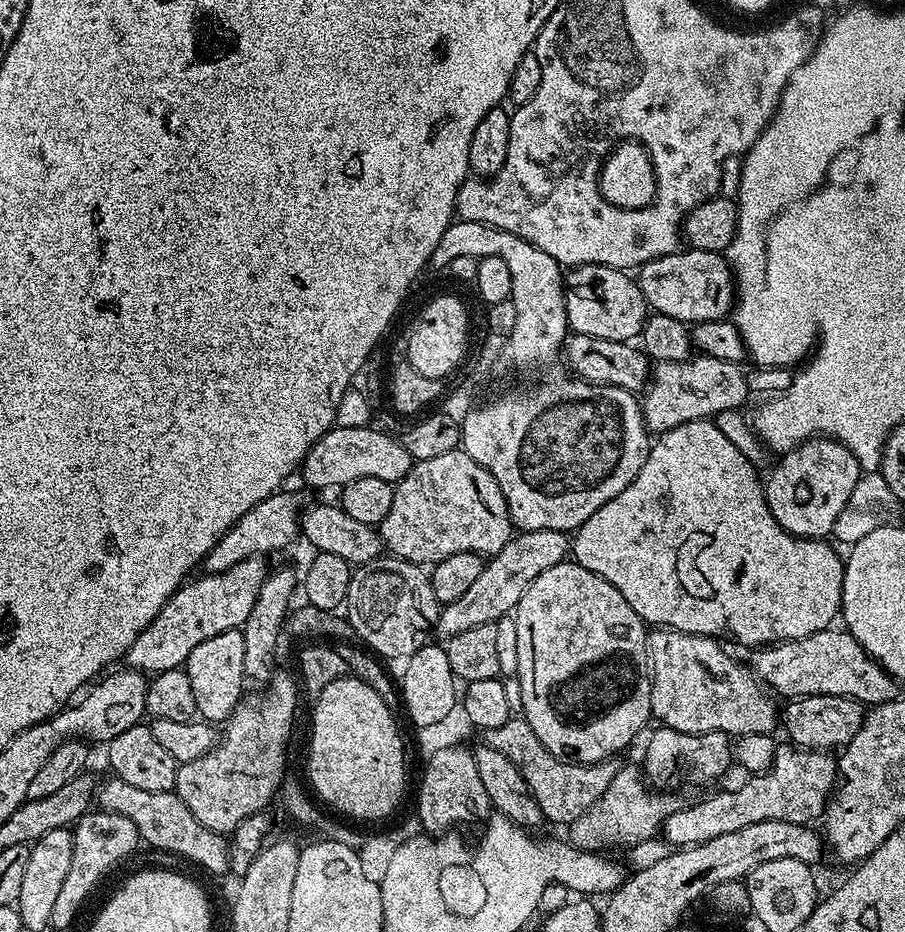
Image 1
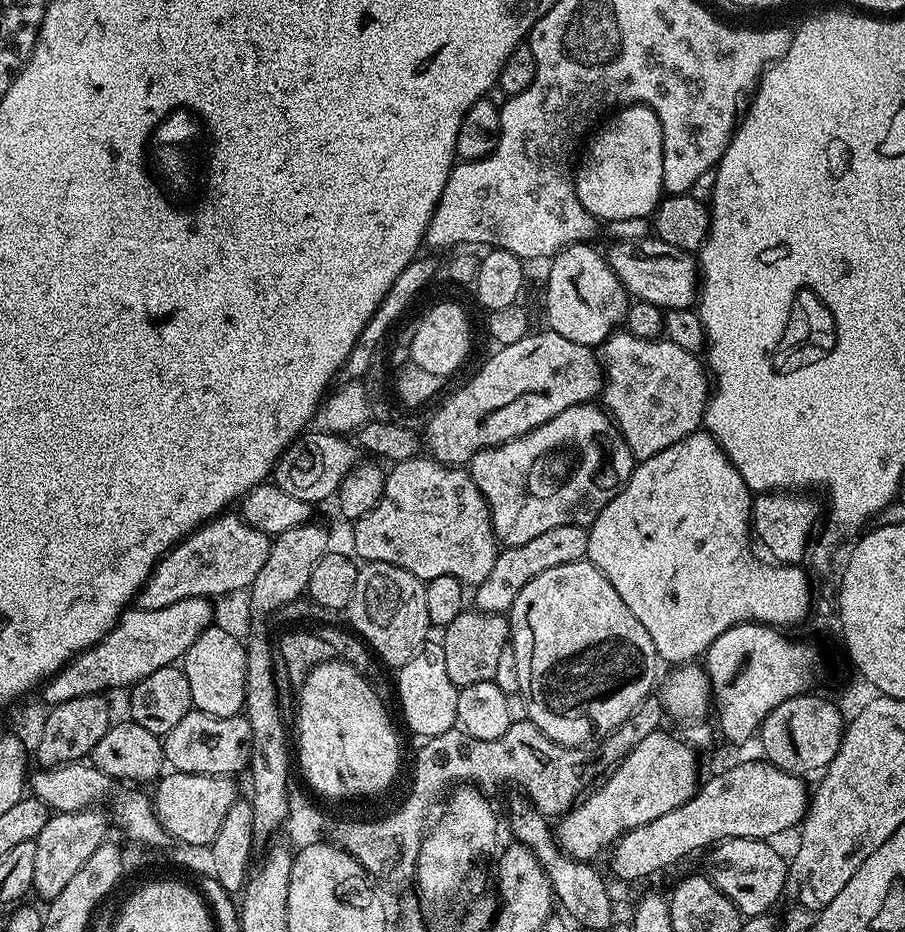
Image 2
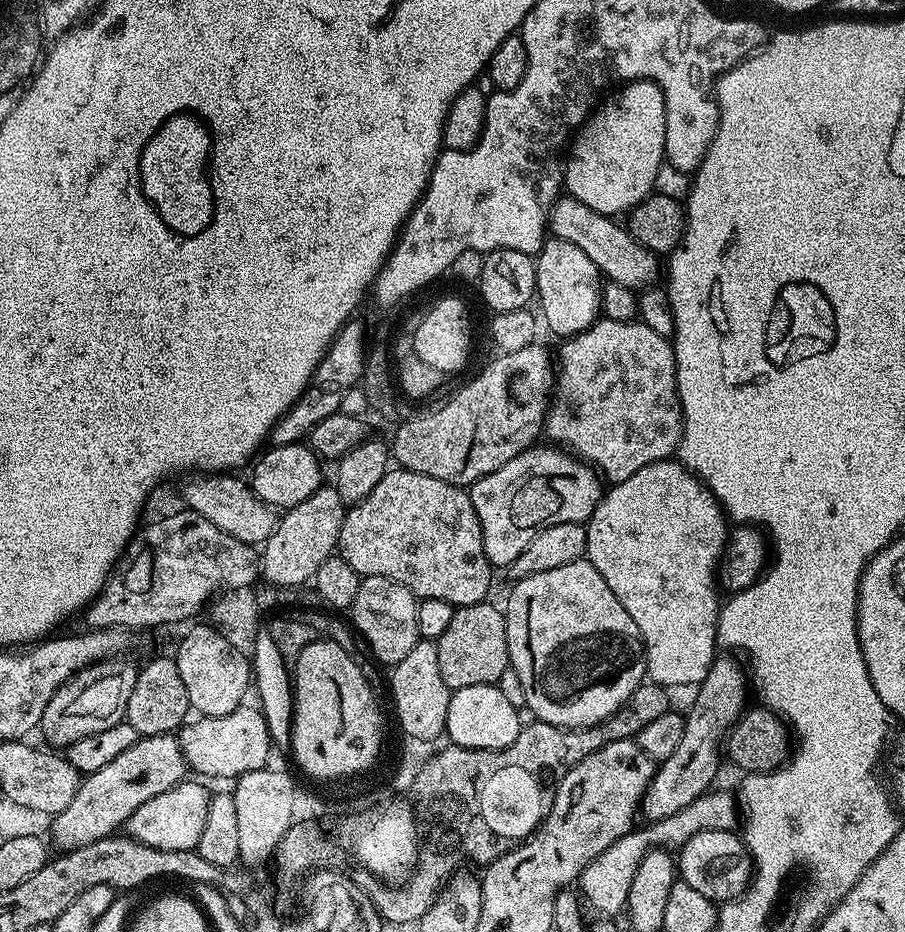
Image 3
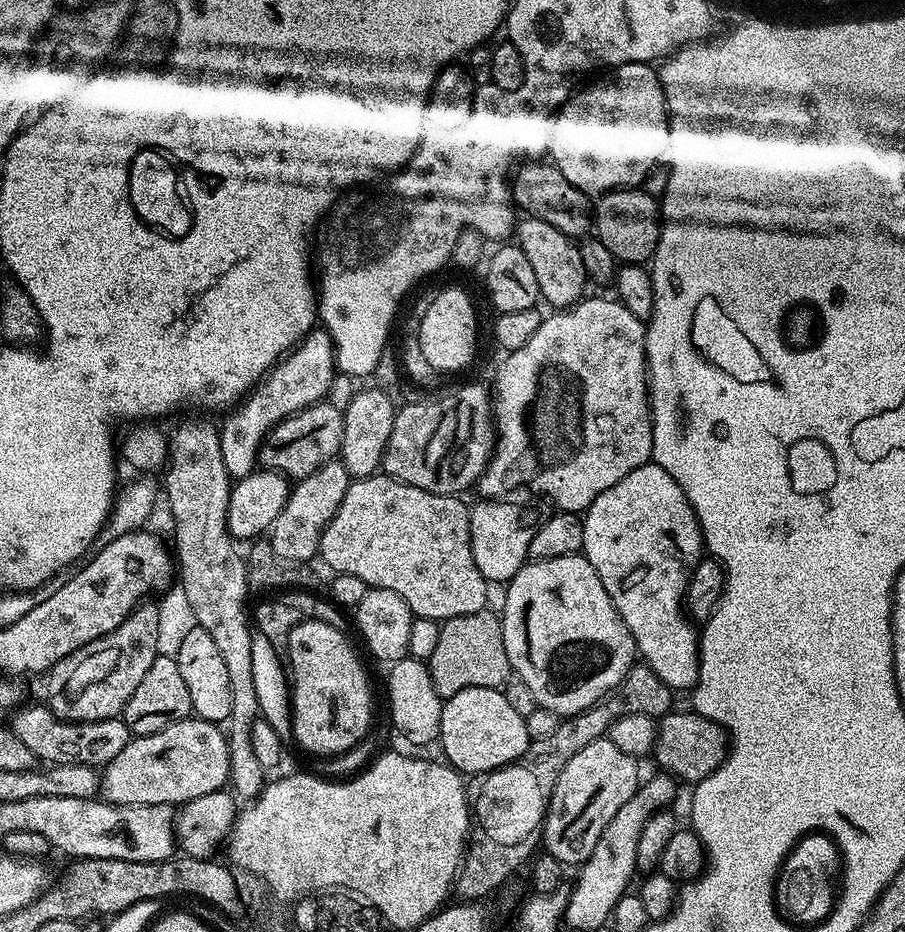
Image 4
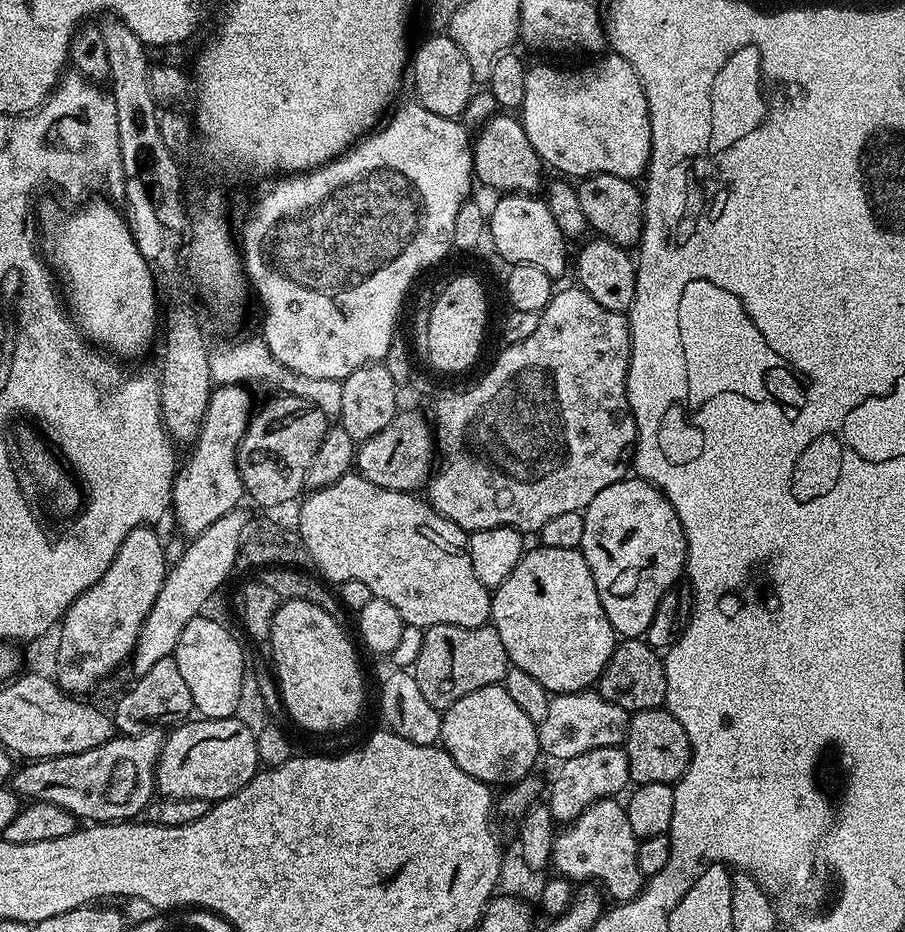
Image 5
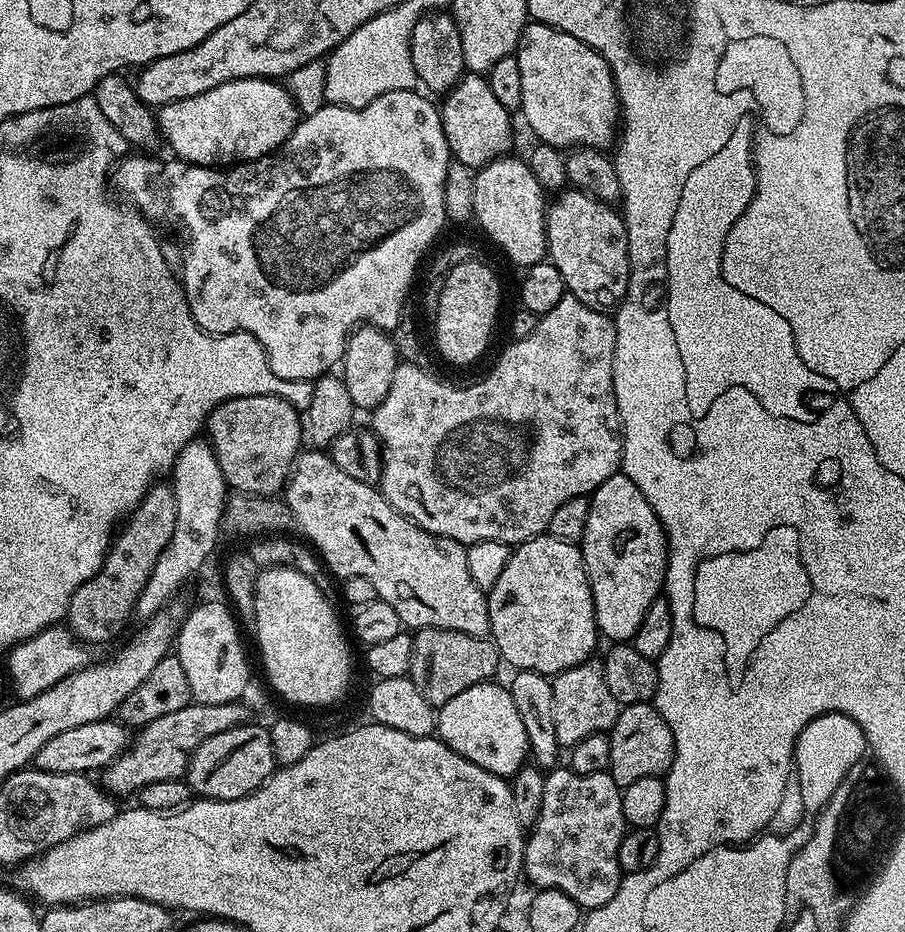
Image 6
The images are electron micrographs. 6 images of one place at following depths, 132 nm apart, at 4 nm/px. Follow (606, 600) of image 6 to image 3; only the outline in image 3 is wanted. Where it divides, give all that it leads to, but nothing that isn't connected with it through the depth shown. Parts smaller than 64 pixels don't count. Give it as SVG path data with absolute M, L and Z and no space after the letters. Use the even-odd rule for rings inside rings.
M669 458L654 462L650 466L642 466L642 470L630 474L630 478L623 480L616 488L616 492L600 498L594 514L586 521L586 527L588 529L588 551L586 553L588 563L594 566L594 570L598 570L598 574L602 574L602 578L606 578L606 586L610 586L610 590L614 590L614 598L618 598L618 602L626 606L626 614L634 618L634 626L638 626L640 636L644 639L644 666L647 679L653 684L663 684L669 690L684 688L687 684L700 685L704 681L706 669L712 665L714 659L712 648L714 649L716 644L716 623L722 607L721 601L716 601L718 581L715 571L720 555L724 552L730 528L726 523L726 513L721 508L720 501L705 486L699 476L692 475L683 464Z

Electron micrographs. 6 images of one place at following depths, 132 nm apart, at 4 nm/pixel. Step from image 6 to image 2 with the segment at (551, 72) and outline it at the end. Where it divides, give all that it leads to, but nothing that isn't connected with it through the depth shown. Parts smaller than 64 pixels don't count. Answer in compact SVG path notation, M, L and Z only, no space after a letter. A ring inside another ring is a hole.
M626 104L623 105L615 113L616 116L596 137L591 137L592 145L588 148L588 153L584 156L584 161L579 161L578 167L574 172L574 179L576 182L576 197L582 202L584 209L588 211L589 217L595 218L596 216L600 220L616 220L615 222L623 222L625 220L644 220L651 217L655 212L657 204L662 199L662 193L664 192L664 175L662 174L662 122L658 118L656 111L648 104Z

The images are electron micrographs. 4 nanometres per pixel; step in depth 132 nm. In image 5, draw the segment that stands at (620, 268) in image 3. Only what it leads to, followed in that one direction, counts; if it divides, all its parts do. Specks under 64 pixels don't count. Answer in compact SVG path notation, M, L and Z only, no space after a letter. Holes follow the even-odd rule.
M496 114L483 121L480 133L475 133L472 145L472 171L475 179L480 180L496 194L536 194L541 191L540 156L530 146L526 130L519 119L512 114Z

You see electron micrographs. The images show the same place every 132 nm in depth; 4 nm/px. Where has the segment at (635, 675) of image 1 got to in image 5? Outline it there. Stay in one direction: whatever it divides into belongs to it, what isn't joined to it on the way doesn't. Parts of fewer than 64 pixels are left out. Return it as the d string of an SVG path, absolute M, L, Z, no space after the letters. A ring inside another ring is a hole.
M536 546L536 549L525 551L520 557L518 566L502 582L502 586L492 592L492 615L490 617L491 627L495 628L498 638L502 638L502 646L506 646L511 667L526 670L526 674L531 674L537 682L542 682L542 686L550 694L558 692L582 692L591 689L599 681L602 670L610 662L610 654L614 654L618 637L610 618L606 618L606 610L602 610L602 598L598 598L598 586L594 586L594 578L590 574L590 566L586 566L586 558L578 550L554 550L543 546Z

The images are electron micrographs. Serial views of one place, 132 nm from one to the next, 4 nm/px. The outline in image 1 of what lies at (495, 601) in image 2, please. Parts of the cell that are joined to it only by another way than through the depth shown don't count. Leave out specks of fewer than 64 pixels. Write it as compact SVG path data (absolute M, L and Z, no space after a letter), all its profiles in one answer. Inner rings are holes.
M547 528L513 535L512 539L506 542L504 549L485 563L482 574L478 574L478 579L472 583L470 590L466 590L466 594L462 594L458 602L441 607L439 631L444 631L443 635L450 637L462 630L470 630L470 626L495 624L503 616L515 613L518 602L522 594L526 594L530 582L534 582L538 574L546 574L550 566L565 563L569 556L569 533Z

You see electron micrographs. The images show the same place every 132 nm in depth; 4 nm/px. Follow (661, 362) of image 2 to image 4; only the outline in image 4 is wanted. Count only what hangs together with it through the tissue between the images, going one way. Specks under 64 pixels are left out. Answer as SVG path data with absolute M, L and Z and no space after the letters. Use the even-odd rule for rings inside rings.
M589 295L587 298L582 298L573 304L572 307L563 310L553 311L551 314L545 315L542 326L538 326L538 330L530 337L530 342L525 342L524 345L518 346L518 350L507 353L503 358L504 361L500 364L500 369L496 372L496 392L492 396L492 419L494 421L494 447L492 449L492 459L488 461L488 465L484 467L483 474L480 475L478 481L478 489L480 488L480 496L486 500L507 501L511 492L518 488L529 488L532 492L537 492L540 496L545 496L546 499L552 500L553 509L561 512L574 512L577 514L583 513L594 502L594 498L598 498L598 494L602 494L602 490L610 490L610 486L614 486L614 482L622 482L622 478L626 478L626 474L630 474L630 470L638 470L638 466L649 463L652 460L652 410L648 407L648 355L644 349L644 333L646 331L645 321L634 318L634 314L630 314L630 310L626 310L626 306L620 304L619 299L611 298L612 300L603 300L600 296Z

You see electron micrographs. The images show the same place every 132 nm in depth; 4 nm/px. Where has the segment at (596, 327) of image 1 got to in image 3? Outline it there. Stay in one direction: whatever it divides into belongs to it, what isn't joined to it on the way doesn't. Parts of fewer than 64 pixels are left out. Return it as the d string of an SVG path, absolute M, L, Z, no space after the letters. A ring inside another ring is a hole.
M555 238L545 239L544 245L540 247L539 252L534 257L536 261L536 295L535 299L540 300L539 315L548 323L548 328L559 338L577 336L579 332L584 332L592 324L596 323L601 315L600 296L602 287L602 273L599 268L574 246L574 242L557 240Z

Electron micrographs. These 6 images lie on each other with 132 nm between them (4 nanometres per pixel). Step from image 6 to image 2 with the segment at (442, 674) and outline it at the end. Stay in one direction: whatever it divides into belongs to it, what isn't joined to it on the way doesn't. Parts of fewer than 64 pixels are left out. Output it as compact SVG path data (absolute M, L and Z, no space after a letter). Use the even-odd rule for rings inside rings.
M465 610L458 614L458 618L454 618L454 622L450 622L448 628L443 629L442 636L446 654L446 674L450 674L450 682L454 682L457 689L474 686L478 682L495 681L498 674L498 658L502 655L502 650L510 644L510 620L507 615L498 612Z

